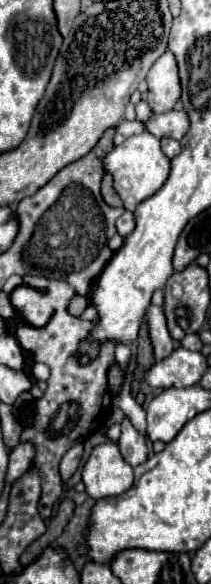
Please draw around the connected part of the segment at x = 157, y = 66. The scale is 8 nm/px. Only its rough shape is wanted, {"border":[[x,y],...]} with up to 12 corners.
{"border":[[169,50],[149,70],[147,104],[155,114],[173,110],[181,96]]}

